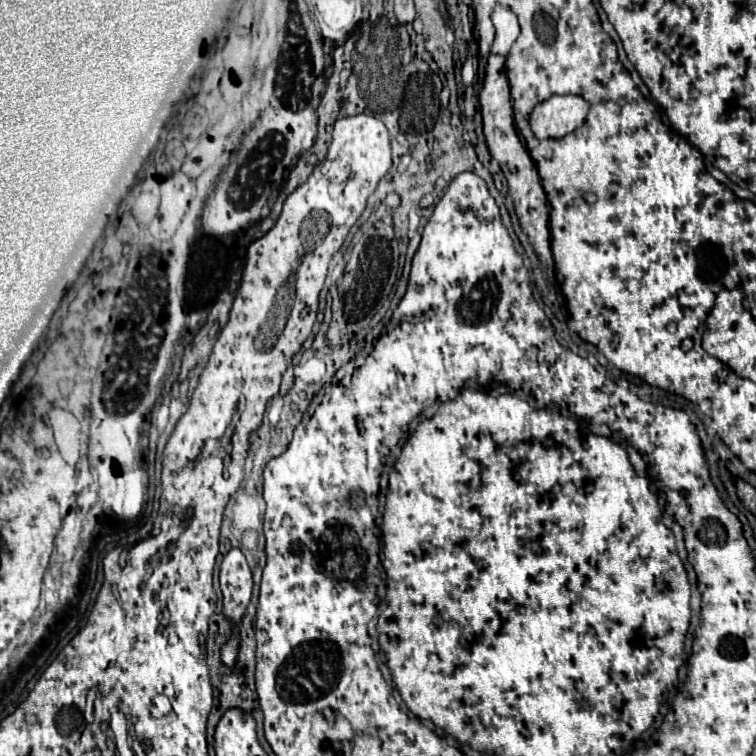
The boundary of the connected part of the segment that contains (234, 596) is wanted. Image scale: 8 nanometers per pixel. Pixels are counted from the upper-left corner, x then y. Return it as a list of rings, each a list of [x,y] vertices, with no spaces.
[[[231,549],[225,555],[219,579],[223,591],[223,613],[233,621],[241,621],[253,590],[252,572],[241,549]]]

